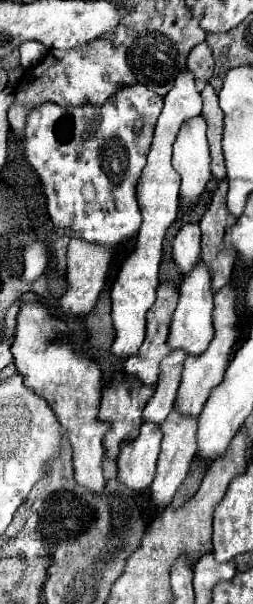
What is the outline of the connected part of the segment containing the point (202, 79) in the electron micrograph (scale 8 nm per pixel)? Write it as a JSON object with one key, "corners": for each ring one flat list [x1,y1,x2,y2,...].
{"corners":[[199,43,187,57,187,71,195,75,195,85,203,91,213,75,213,53,207,43]]}

